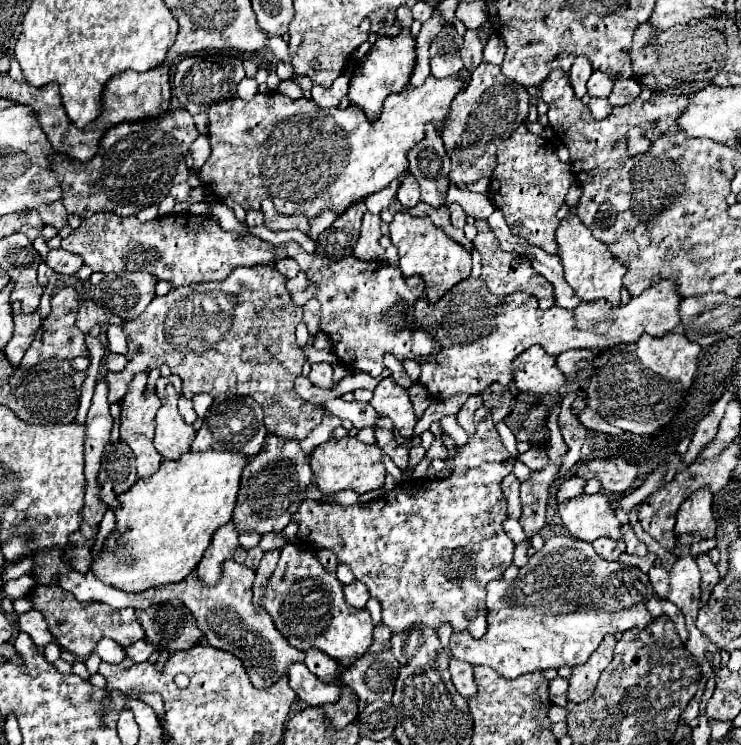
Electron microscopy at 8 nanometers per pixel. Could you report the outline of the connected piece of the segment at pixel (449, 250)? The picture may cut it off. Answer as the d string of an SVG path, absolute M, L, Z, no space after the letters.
M396 213L390 223L390 239L398 249L400 271L404 277L420 275L426 283L426 299L436 303L446 291L450 291L456 283L470 277L472 257L470 253L456 241L452 241L440 227L436 227L428 217L412 217L408 213Z

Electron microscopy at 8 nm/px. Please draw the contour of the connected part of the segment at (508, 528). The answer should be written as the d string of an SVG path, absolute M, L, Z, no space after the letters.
M508 519L508 521L504 521L504 531L506 531L506 535L508 535L514 543L528 541L528 537L526 537L524 529L520 527L520 523L518 523L516 519Z

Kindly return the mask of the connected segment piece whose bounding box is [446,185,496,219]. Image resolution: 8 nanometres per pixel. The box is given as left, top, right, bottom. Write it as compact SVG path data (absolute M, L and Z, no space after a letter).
M450 185L446 193L446 205L452 203L458 203L466 211L466 215L474 219L486 219L496 209L488 195L478 195L468 189L458 189L456 185Z

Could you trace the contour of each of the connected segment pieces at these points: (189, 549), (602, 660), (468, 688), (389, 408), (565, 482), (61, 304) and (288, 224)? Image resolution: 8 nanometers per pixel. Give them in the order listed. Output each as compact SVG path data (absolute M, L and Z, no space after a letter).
M184 453L178 461L162 461L160 469L148 479L138 479L132 489L118 497L120 507L116 513L116 531L120 533L120 549L116 553L102 553L98 561L92 563L92 571L104 583L132 593L146 591L150 587L180 583L190 575L200 563L204 551L208 549L216 529L224 527L232 519L236 507L236 495L240 489L242 469L248 465L248 457L240 453Z
M608 635L602 639L600 647L590 655L590 659L578 667L574 667L570 681L570 689L568 689L568 701L572 703L582 703L588 697L594 695L596 683L600 673L610 665L612 655L614 655L614 645L616 639L614 635Z
M450 657L448 669L452 673L452 683L458 689L458 693L464 697L472 697L472 693L476 693L476 683L472 677L472 665L466 661L460 661L456 657Z
M386 377L374 389L374 397L370 405L384 417L392 419L394 427L402 437L412 437L416 417L408 399L408 391L400 387L392 377Z
M570 477L570 479L562 479L556 491L556 501L568 501L572 497L582 495L582 487L584 487L584 479L578 477Z
M60 287L52 297L50 297L50 313L48 317L42 321L30 349L26 351L20 367L14 369L14 373L10 375L10 387L16 389L22 385L24 375L28 373L28 369L32 369L34 365L46 361L46 359L74 359L74 357L88 357L88 349L84 343L84 333L80 331L80 327L76 325L76 317L78 317L78 303L80 303L80 293L76 287Z
M270 199L262 201L262 213L264 213L264 223L270 231L286 231L286 229L298 229L302 233L308 233L310 223L306 215L282 215L274 209Z

